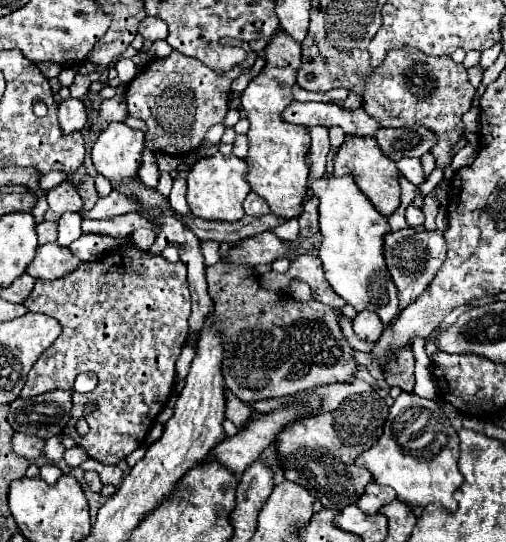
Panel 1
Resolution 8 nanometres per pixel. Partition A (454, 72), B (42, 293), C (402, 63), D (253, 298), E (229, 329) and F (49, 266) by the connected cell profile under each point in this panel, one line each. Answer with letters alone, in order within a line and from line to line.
A C
B
D E
F

